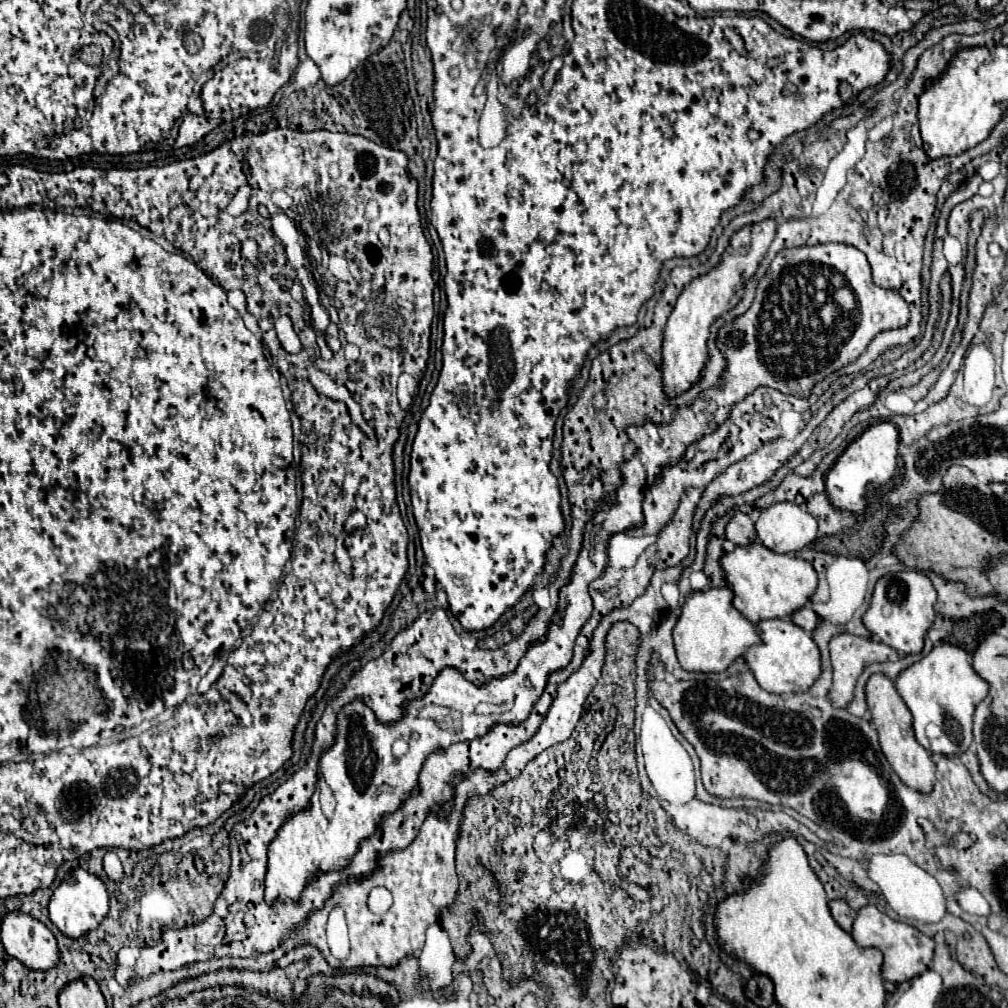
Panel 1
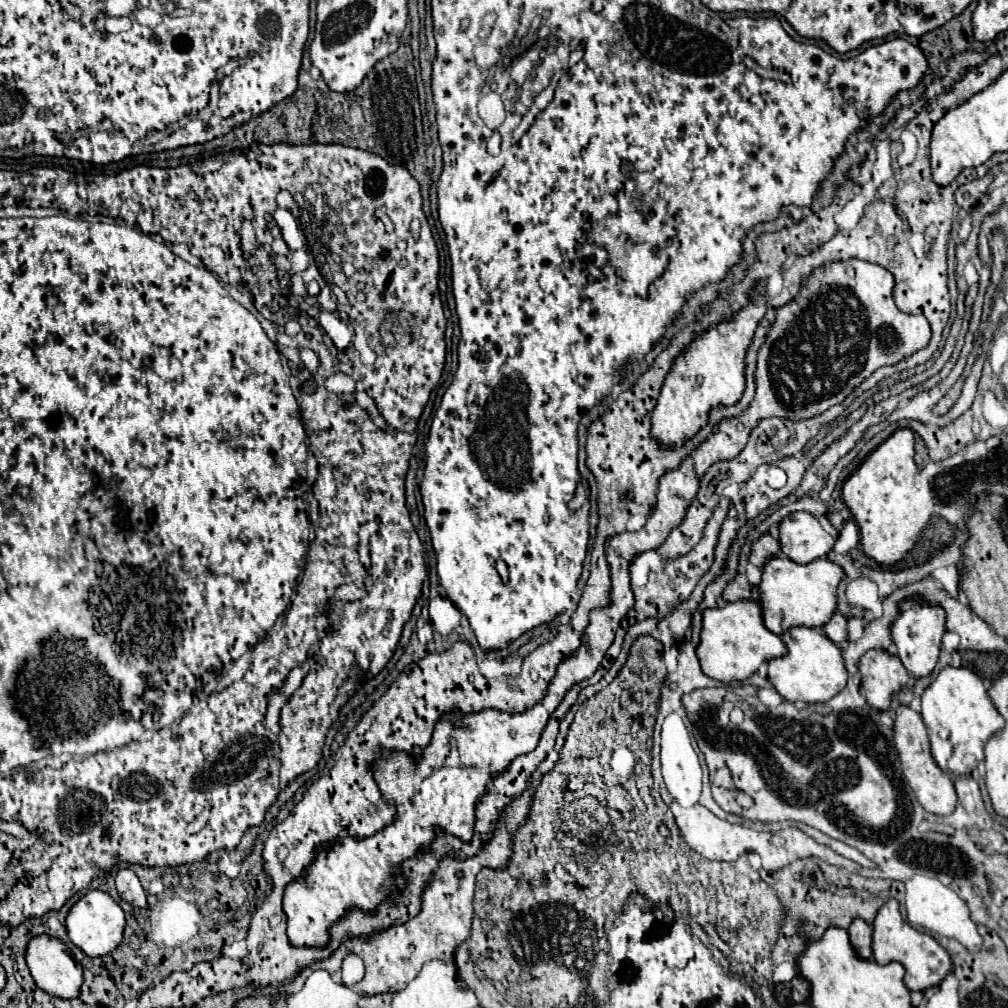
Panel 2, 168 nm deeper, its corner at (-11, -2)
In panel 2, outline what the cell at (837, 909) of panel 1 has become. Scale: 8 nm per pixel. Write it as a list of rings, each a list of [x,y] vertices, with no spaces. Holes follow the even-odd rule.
[[[856,918],[848,928],[848,936],[850,936],[850,944],[852,944],[854,952],[860,958],[864,958],[864,960],[872,958],[872,926],[870,924]]]

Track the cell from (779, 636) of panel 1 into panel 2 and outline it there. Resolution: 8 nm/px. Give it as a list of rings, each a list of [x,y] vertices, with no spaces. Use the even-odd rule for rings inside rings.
[[[798,626],[790,628],[790,632],[784,632],[782,640],[788,646],[788,654],[768,662],[768,680],[784,700],[818,704],[818,702],[828,702],[846,688],[848,672],[844,668],[842,652],[826,634],[822,634],[816,628]]]

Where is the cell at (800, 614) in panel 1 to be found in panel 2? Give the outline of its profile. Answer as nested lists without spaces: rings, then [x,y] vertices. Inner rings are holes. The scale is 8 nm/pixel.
[[[836,612],[836,614],[832,616],[832,620],[824,626],[824,634],[826,634],[832,642],[836,642],[836,644],[846,642],[846,640],[848,640],[848,618],[842,616],[840,612]]]

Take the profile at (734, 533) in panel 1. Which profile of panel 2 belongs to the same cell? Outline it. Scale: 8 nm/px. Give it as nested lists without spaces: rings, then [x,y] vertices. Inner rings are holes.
[[[764,534],[758,538],[758,542],[754,542],[752,546],[752,554],[750,554],[750,562],[756,566],[756,568],[764,568],[764,564],[778,556],[780,554],[780,544],[770,536],[770,534]]]

